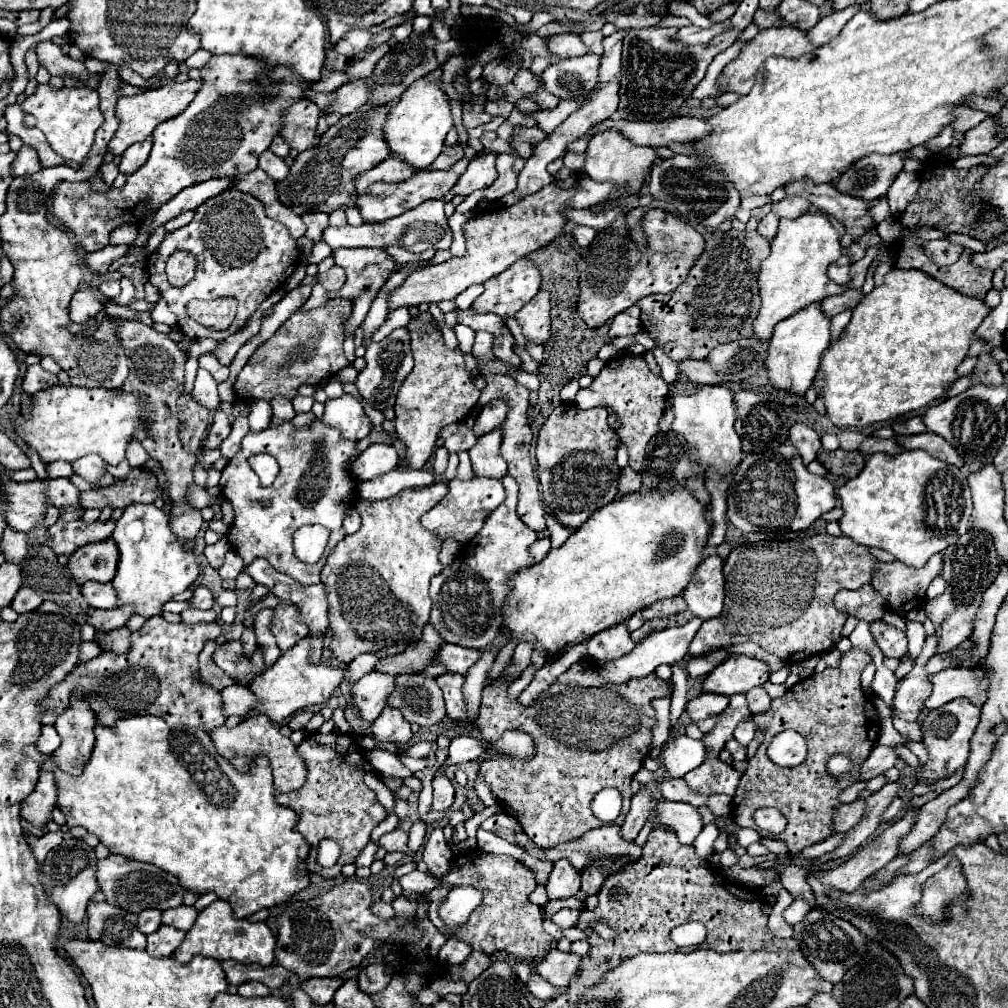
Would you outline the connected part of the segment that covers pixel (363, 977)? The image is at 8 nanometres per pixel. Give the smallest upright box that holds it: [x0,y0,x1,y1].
[360,963,392,993]

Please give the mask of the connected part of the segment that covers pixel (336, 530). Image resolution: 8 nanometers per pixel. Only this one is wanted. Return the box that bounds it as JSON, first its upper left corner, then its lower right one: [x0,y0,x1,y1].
[220,419,358,585]

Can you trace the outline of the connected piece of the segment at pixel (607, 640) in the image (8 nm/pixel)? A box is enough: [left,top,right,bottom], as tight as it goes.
[588,623,636,661]

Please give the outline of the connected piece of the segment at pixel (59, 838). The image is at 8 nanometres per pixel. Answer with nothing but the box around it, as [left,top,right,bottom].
[24,830,64,865]

